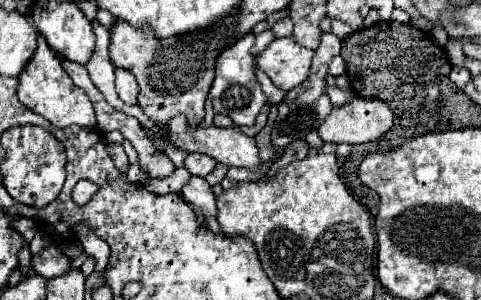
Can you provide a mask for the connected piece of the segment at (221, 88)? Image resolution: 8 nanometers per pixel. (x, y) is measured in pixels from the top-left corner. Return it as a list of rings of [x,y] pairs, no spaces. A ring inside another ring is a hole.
[[[248,33],[244,37],[238,39],[236,45],[232,47],[226,47],[218,61],[216,61],[216,79],[210,87],[210,95],[212,95],[212,103],[214,103],[214,111],[216,113],[224,113],[224,115],[230,115],[234,125],[242,127],[242,125],[254,125],[254,119],[256,115],[260,113],[260,109],[268,103],[262,89],[260,89],[260,83],[254,75],[254,67],[256,67],[256,57],[250,53],[254,45],[254,35]]]

